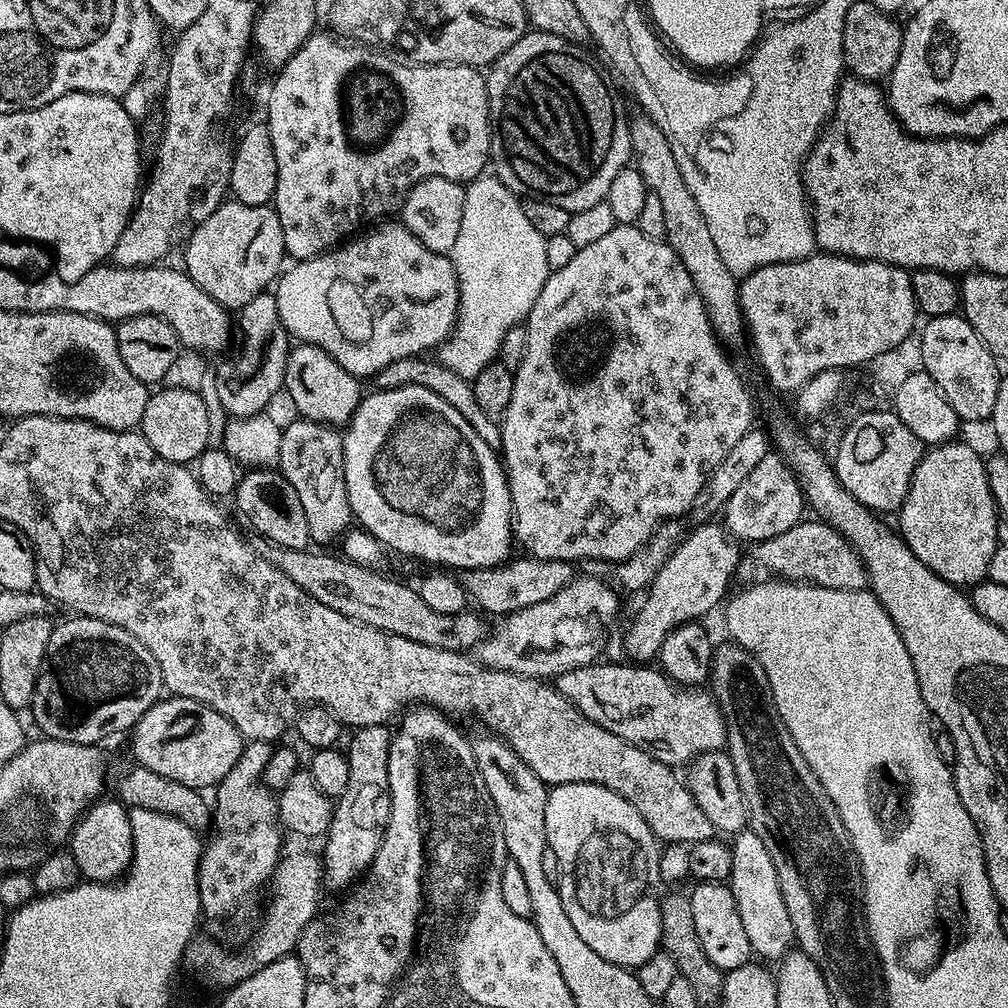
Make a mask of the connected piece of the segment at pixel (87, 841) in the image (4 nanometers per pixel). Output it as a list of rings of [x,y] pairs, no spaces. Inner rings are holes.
[[[101,798],[76,821],[70,837],[70,851],[81,877],[88,882],[116,882],[132,865],[132,827],[129,809],[115,798]]]

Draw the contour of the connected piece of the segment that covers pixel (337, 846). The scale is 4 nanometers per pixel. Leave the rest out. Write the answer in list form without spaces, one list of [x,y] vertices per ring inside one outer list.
[[[375,724],[365,728],[357,728],[351,733],[352,741],[346,747],[348,765],[350,766],[350,782],[344,793],[335,801],[332,809],[332,821],[323,841],[322,863],[324,866],[323,883],[332,888],[347,889],[353,882],[359,881],[372,865],[374,854],[378,854],[378,846],[384,837],[386,826],[392,813],[392,791],[388,777],[388,747],[393,733],[385,725]]]

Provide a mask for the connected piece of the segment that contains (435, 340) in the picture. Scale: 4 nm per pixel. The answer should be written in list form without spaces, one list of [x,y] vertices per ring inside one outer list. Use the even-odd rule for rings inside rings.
[[[392,222],[381,223],[379,225],[381,228],[377,232],[365,231],[360,234],[365,234],[365,236],[357,235],[355,238],[323,252],[321,256],[293,263],[291,265],[293,268],[290,269],[291,267],[289,267],[274,284],[278,314],[280,315],[280,321],[284,323],[284,328],[288,331],[289,337],[295,338],[301,344],[313,344],[322,350],[326,350],[326,354],[330,354],[330,358],[334,358],[334,362],[338,362],[338,366],[342,366],[342,370],[346,370],[357,378],[375,377],[378,372],[384,367],[390,366],[392,362],[398,362],[399,359],[404,359],[407,356],[419,357],[421,354],[427,353],[424,352],[427,348],[439,349],[440,345],[451,336],[452,328],[456,325],[456,311],[460,305],[460,291],[456,285],[456,275],[454,274],[451,259],[445,253],[435,252],[426,246],[422,246],[422,242],[418,242],[418,238],[414,238],[414,234],[410,234],[410,230],[406,230],[406,226],[402,222],[388,223]]]

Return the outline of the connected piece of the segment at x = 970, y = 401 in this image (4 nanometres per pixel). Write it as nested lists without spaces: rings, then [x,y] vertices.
[[[963,315],[934,316],[927,321],[920,336],[920,360],[923,371],[938,382],[942,394],[954,406],[961,421],[987,421],[998,398],[998,386],[1002,375],[1001,365],[982,342],[982,338],[968,325]]]

